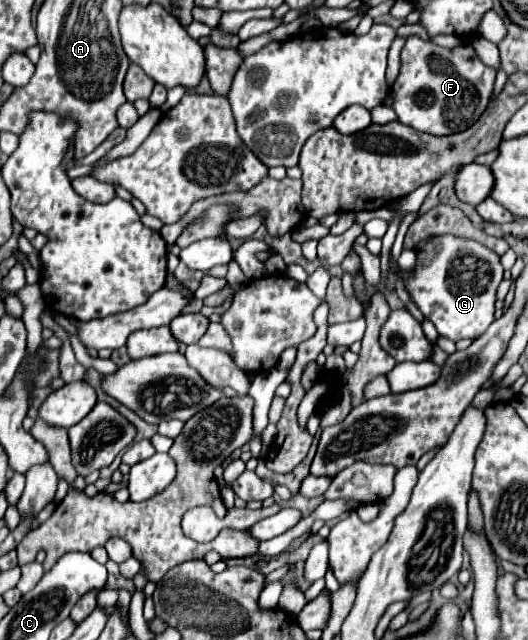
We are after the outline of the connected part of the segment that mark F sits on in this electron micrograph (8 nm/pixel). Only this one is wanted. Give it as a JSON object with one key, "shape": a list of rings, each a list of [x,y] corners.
{"shape":[[[409,36],[401,52],[401,72],[395,80],[393,110],[399,122],[427,134],[447,136],[471,126],[487,108],[493,94],[495,68],[485,66],[473,46],[441,48],[433,42]]]}

